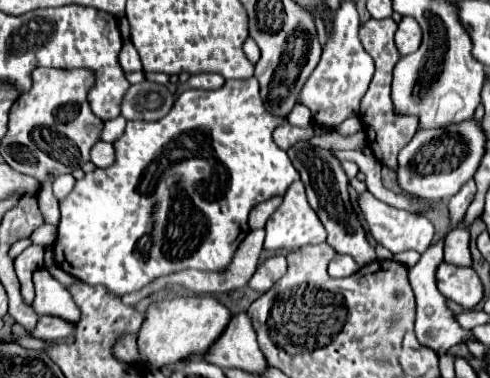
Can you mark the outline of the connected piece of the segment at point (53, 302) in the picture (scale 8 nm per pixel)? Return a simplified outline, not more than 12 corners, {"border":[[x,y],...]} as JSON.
{"border":[[35,271],[37,314],[77,323],[81,313],[65,285]]}

